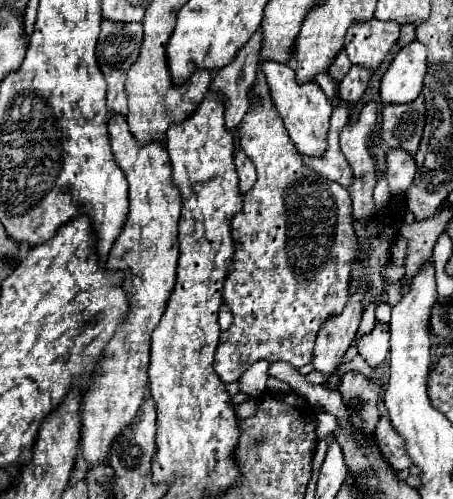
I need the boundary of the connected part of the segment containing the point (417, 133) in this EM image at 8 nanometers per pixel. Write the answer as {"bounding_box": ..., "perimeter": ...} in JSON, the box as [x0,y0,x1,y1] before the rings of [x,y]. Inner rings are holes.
{"bounding_box":[380,97,424,155],"perimeter":[[[424,97],[406,105],[386,105],[380,123],[380,143],[388,149],[404,149],[416,155],[424,129]]]}

